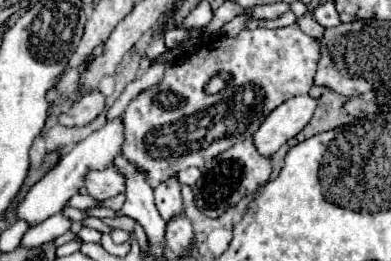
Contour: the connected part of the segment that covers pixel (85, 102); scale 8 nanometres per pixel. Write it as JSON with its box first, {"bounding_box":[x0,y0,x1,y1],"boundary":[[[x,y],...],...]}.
{"bounding_box":[58,91,106,127],"boundary":[[[100,91],[80,97],[72,103],[72,107],[58,117],[58,121],[66,127],[84,127],[94,121],[106,107],[106,97]]]}

